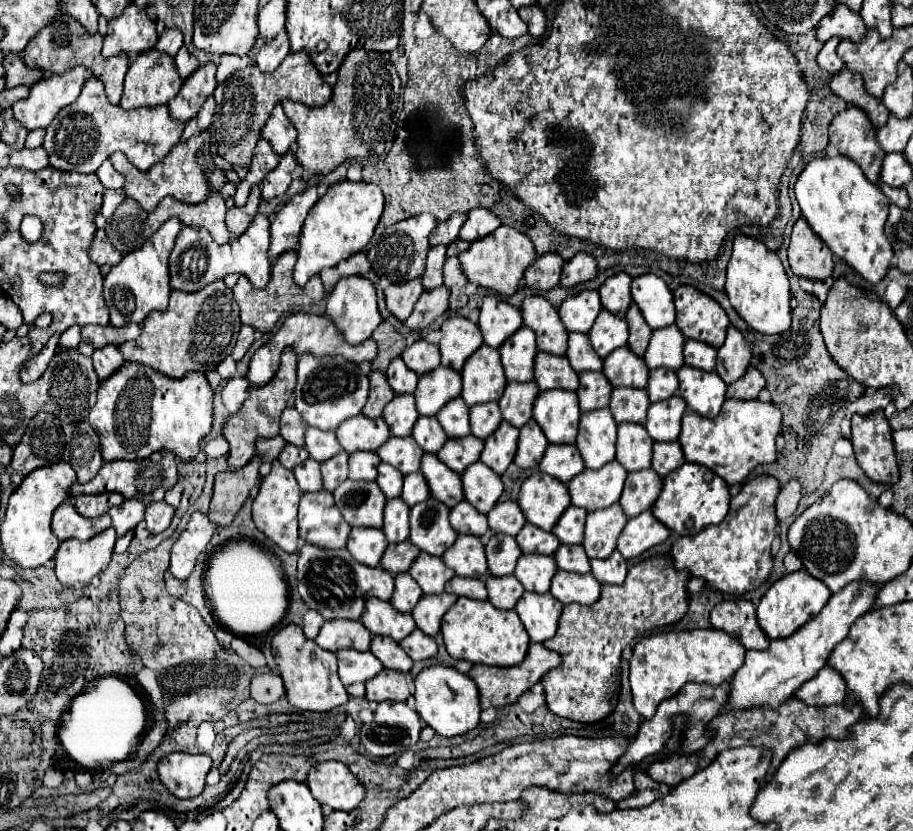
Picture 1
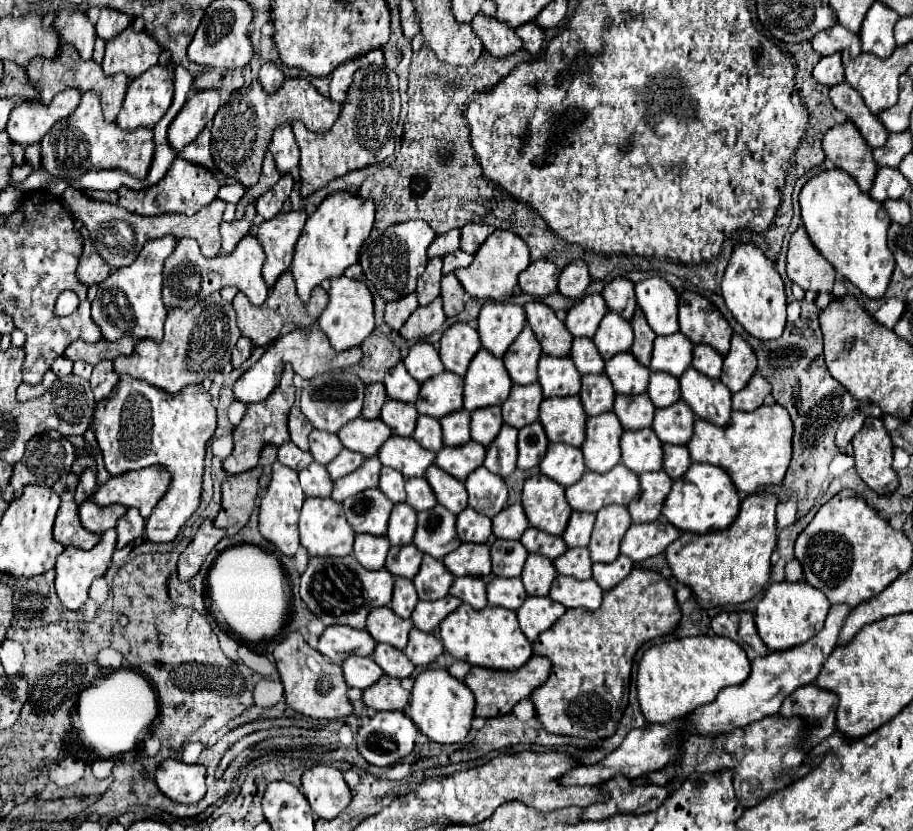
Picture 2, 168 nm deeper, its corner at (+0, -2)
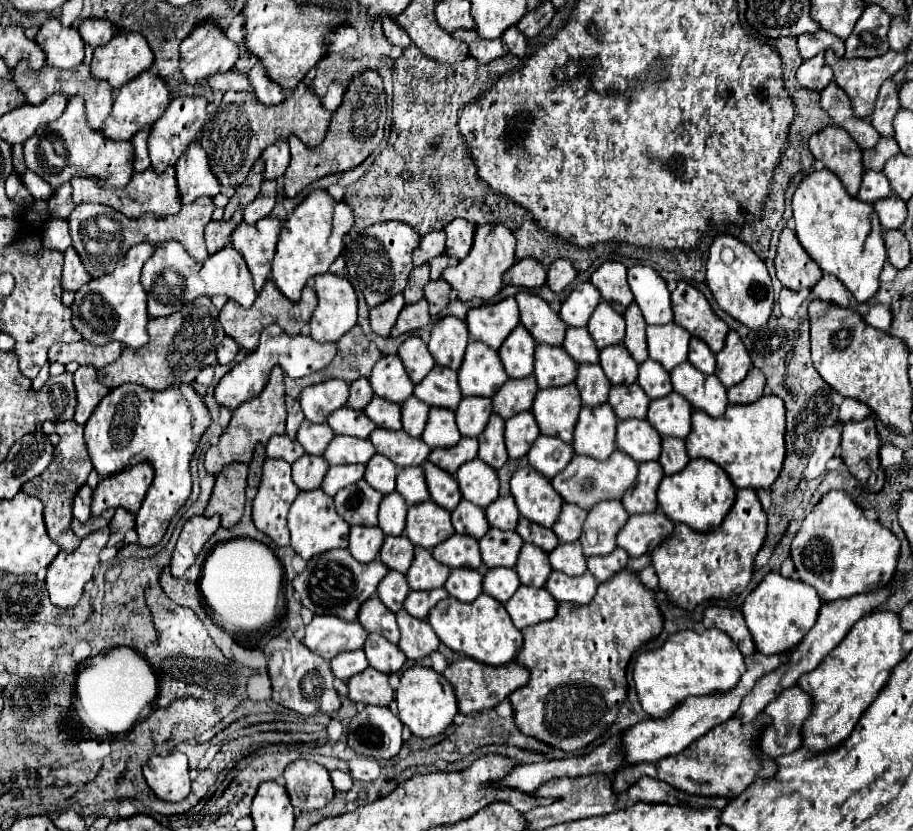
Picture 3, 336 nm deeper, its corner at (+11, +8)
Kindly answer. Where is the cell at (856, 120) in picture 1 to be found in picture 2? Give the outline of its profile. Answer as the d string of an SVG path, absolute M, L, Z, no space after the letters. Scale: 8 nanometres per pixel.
M849 121L829 129L823 137L823 151L837 169L843 169L857 181L861 191L867 193L871 189L877 173L873 151Z

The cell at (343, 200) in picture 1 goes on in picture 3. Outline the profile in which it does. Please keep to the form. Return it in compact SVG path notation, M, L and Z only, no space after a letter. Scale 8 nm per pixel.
M314 189L284 223L272 261L272 279L278 289L292 301L300 299L300 291L314 275L326 273L342 251L342 239L354 225L354 211L346 201L336 201L328 191Z

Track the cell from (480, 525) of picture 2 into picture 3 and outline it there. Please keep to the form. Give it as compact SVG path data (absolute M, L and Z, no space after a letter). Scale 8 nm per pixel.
M462 499L452 511L452 525L456 533L464 533L474 539L482 539L482 535L490 529L484 511L466 499Z

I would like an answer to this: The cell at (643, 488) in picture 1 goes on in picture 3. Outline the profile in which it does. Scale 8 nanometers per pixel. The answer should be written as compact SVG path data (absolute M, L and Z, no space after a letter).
M644 461L638 465L638 477L632 489L622 497L622 505L630 515L652 513L656 511L656 489L664 477L664 471L658 461Z

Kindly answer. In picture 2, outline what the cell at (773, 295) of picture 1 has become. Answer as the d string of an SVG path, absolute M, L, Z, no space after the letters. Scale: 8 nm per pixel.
M753 243L735 247L731 261L723 275L721 295L731 315L745 327L749 335L757 339L781 337L785 323L787 323L787 315L785 315L787 301L785 301L783 279L779 277L773 261L769 261L759 247L755 247Z

